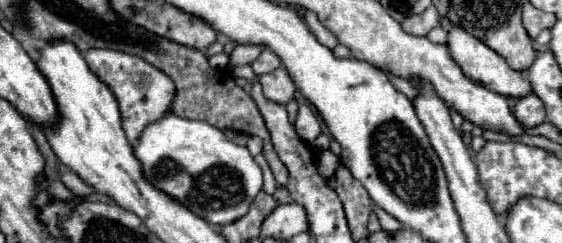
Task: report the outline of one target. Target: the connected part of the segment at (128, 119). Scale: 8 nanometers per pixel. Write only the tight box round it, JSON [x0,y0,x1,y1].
[85,50,175,144]

